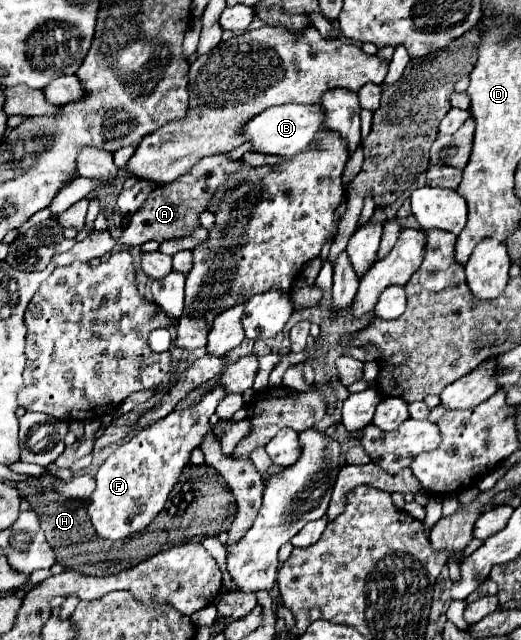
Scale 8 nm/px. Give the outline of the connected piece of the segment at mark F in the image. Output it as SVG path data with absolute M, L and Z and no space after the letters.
M222 384L214 386L196 406L170 412L166 418L140 430L128 442L120 444L116 452L108 456L108 460L98 468L96 490L88 500L88 516L102 538L128 538L144 530L156 518L156 514L164 508L172 486L180 478L182 468L188 464L190 452L200 446L202 434L210 430L208 420L224 396L226 388Z

